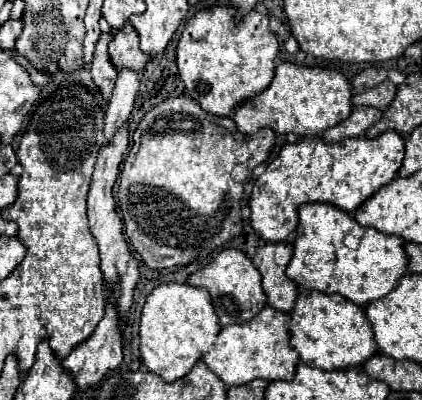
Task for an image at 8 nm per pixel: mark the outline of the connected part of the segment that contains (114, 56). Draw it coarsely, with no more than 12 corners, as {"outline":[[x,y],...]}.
{"outline":[[129,22],[115,32],[109,56],[117,68],[143,70],[151,60],[139,50]]}

